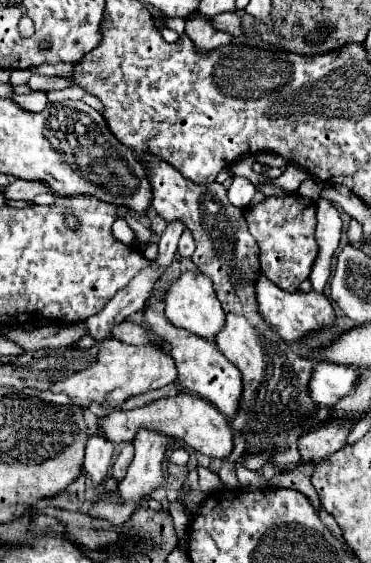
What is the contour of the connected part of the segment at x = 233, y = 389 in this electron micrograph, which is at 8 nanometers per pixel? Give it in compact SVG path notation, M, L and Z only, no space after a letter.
M151 297L149 299L149 307L143 311L149 327L153 327L153 331L161 331L161 335L169 335L169 339L173 339L173 359L177 363L177 371L179 371L179 385L187 391L199 393L203 399L211 401L223 415L227 415L229 419L233 419L239 411L239 403L241 403L241 391L243 391L243 381L241 381L241 373L237 371L237 367L233 367L233 363L229 363L225 359L225 355L217 349L215 343L203 341L197 335L189 335L187 331L181 331L177 327L173 327L163 313L163 297Z

